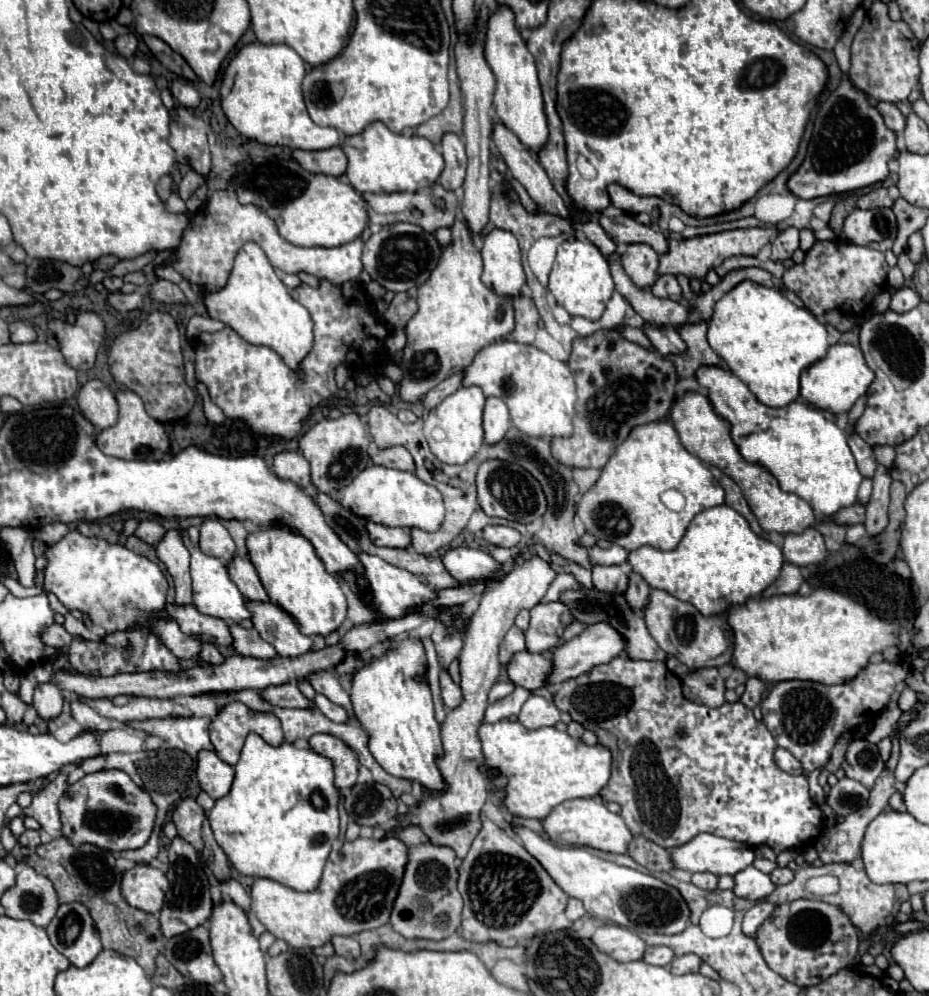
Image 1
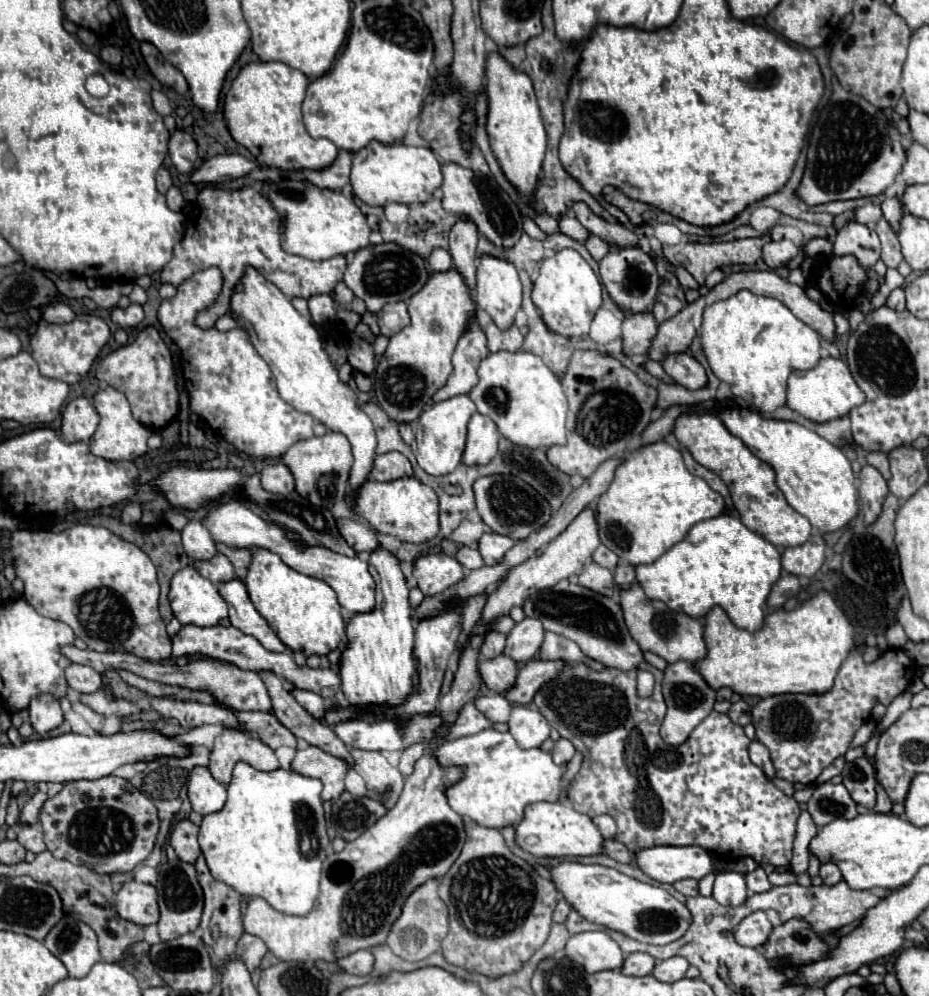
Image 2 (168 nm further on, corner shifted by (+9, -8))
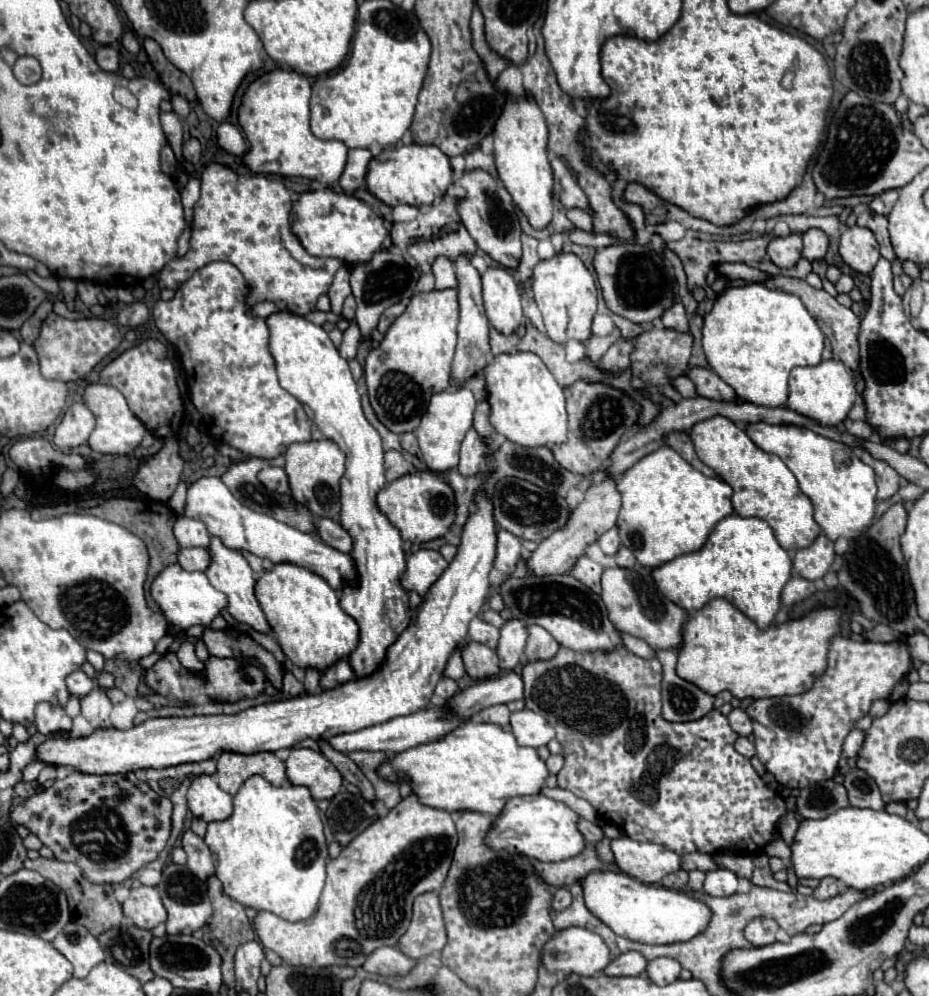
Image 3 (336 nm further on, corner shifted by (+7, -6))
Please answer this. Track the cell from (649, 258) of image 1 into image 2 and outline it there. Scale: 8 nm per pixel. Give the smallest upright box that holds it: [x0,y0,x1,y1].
[599,246,661,314]

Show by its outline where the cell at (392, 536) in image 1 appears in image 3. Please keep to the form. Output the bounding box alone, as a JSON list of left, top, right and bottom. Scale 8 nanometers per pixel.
[319,518,353,552]

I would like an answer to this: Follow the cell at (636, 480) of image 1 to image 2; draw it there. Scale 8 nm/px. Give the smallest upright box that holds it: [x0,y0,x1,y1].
[595,440,723,566]

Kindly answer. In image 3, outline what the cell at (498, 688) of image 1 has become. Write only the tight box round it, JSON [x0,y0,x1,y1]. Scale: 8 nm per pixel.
[477,704,511,726]

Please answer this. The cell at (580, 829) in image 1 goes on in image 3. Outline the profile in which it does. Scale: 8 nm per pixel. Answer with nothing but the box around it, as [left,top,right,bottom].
[487,794,585,862]

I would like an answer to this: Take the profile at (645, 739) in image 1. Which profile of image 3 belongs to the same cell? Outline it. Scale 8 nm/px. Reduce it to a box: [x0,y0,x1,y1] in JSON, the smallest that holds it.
[523,646,787,854]

